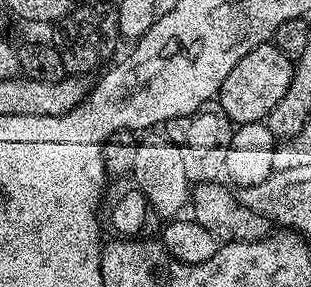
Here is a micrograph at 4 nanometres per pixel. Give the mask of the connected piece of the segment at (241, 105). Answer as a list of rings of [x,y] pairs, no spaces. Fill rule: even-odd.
[[[272,42],[256,46],[256,50],[248,50],[248,54],[236,62],[232,74],[224,78],[224,86],[220,86],[216,97],[217,107],[234,126],[265,121],[276,102],[288,94],[288,86],[294,77],[294,65],[295,61],[286,57]]]

